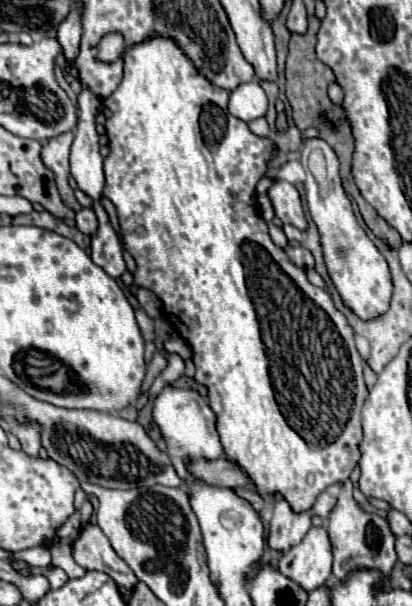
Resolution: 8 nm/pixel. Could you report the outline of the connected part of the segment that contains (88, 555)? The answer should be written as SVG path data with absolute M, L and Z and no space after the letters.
M88 524L82 528L80 538L72 544L72 554L76 564L80 564L84 570L102 570L128 590L138 584L136 574L114 552L110 540L96 524Z

